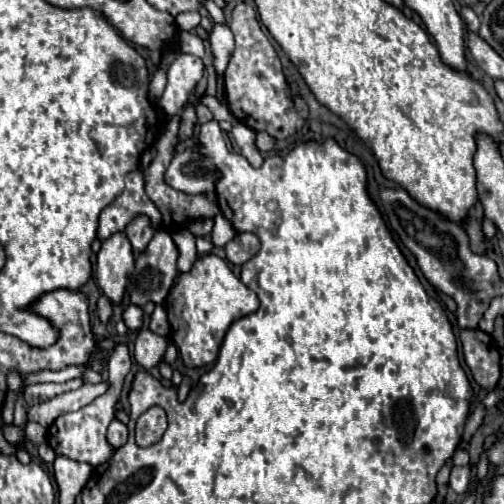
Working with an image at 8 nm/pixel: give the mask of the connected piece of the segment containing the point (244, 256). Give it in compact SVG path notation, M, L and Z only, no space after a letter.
M237 233L235 239L231 239L225 245L227 259L237 265L247 263L251 257L255 257L257 251L259 251L259 239L255 233Z

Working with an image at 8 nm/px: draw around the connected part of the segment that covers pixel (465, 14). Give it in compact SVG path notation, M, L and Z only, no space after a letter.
M461 7L461 17L463 17L465 25L469 27L469 31L477 31L477 29L479 29L479 19L477 19L477 15L473 13L473 9Z

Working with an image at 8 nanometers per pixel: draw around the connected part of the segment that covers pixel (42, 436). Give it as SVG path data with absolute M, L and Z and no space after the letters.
M28 422L25 427L25 437L36 445L47 441L48 431L36 422Z

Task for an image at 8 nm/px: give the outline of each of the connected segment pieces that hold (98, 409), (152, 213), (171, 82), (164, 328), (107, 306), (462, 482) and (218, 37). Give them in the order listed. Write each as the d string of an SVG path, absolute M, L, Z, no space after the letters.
M99 397L99 399L101 401L93 401L85 407L81 407L79 411L63 413L55 419L53 429L49 429L49 431L55 433L55 427L57 427L57 455L69 457L73 461L85 461L93 467L111 459L111 453L115 449L107 443L105 433L107 433L109 423L115 419L115 403L119 401L119 397Z
M139 169L131 171L125 177L123 193L107 209L103 209L99 217L97 237L105 241L109 235L123 231L127 223L137 215L147 215L153 221L155 229L161 223L161 213L159 209L155 209L155 205L151 205L151 199L147 197L145 185L143 185L143 173Z
M179 55L167 69L167 87L163 97L159 99L159 107L163 109L163 113L169 117L181 113L201 77L203 61L195 55Z
M157 305L157 307L155 307L155 311L153 311L153 315L151 315L149 329L151 329L153 333L157 333L157 335L163 335L163 337L169 333L169 321L167 321L167 313L165 313L165 309L163 309L161 305Z
M101 297L101 299L97 301L97 313L99 313L101 323L107 323L107 321L111 319L111 315L113 315L113 305L111 305L111 301L107 301L107 297Z
M453 467L451 469L451 489L455 493L463 493L469 483L469 467Z
M215 23L213 31L209 33L211 39L211 53L213 53L213 67L217 75L223 75L227 69L227 63L231 59L233 53L233 37L231 37L231 29L227 23Z

